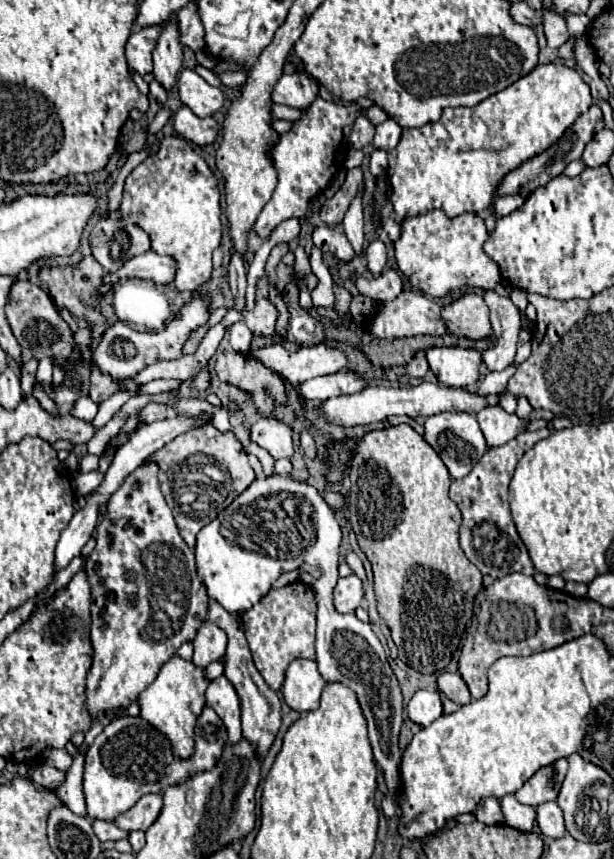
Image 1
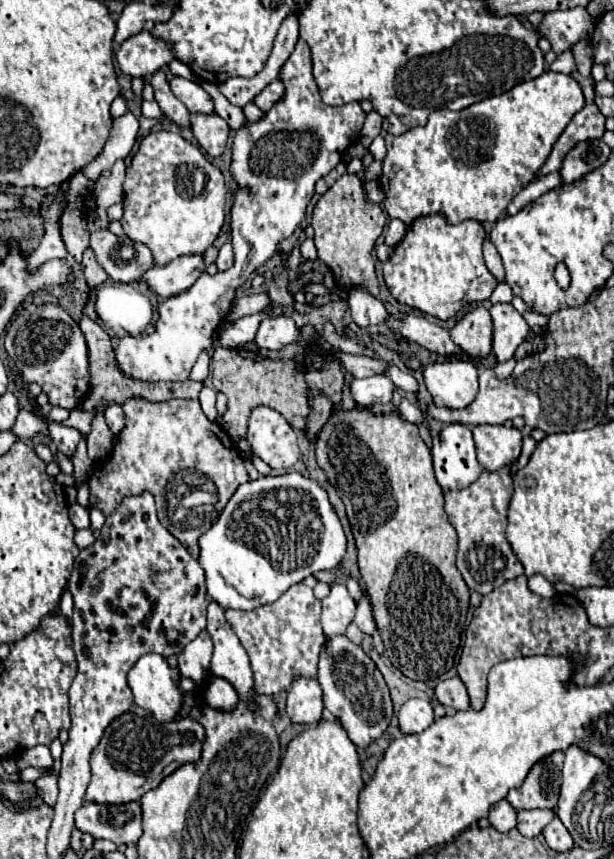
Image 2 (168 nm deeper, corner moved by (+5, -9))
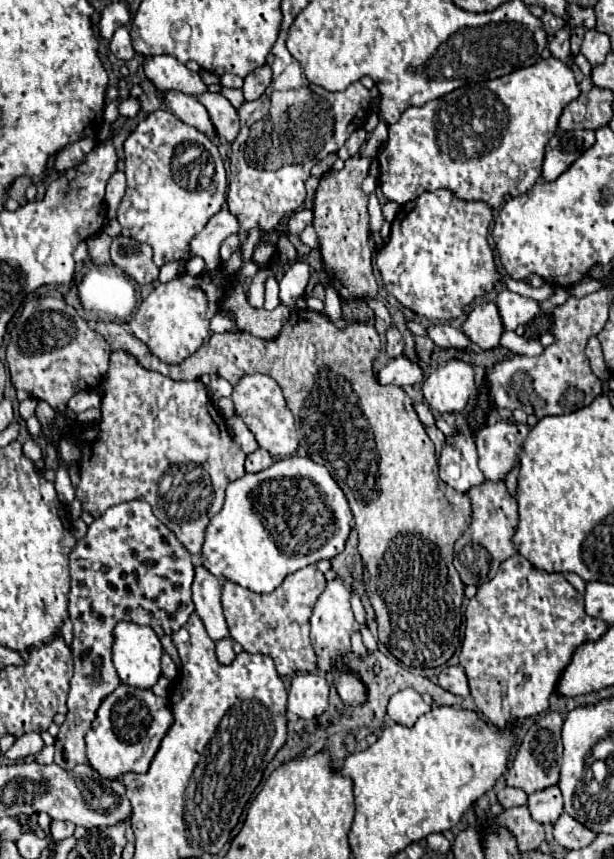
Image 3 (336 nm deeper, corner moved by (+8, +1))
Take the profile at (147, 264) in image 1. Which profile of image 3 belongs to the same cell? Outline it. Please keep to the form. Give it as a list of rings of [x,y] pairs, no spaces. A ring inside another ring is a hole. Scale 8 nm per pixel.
[[[223,207],[219,213],[215,213],[209,219],[205,229],[193,237],[191,249],[183,259],[191,259],[191,257],[199,255],[205,261],[205,273],[215,275],[217,267],[221,263],[219,245],[223,243],[225,237],[229,237],[231,233],[237,233],[237,231],[241,231],[241,223],[239,223],[237,215],[233,215],[227,207]]]

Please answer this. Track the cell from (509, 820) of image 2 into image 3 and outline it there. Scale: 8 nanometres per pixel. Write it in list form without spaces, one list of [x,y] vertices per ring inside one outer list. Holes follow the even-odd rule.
[[[505,787],[503,791],[499,791],[499,803],[505,807],[505,809],[511,809],[511,807],[521,807],[527,803],[527,793],[523,789],[517,789],[517,787]]]

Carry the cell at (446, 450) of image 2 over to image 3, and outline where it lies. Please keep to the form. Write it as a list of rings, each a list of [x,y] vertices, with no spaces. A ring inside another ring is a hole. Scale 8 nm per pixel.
[[[459,433],[459,437],[447,437],[447,443],[445,443],[441,459],[439,459],[439,473],[447,485],[451,485],[453,489],[457,489],[461,493],[467,493],[471,487],[477,487],[485,481],[481,469],[477,467],[477,449],[473,447],[471,437],[465,437],[463,433]]]

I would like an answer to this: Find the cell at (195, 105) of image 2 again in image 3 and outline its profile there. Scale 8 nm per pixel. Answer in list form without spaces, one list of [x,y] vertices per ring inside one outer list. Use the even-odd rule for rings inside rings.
[[[149,55],[143,61],[143,71],[147,79],[155,85],[159,93],[181,91],[187,95],[199,95],[207,91],[199,73],[193,73],[173,55]]]

